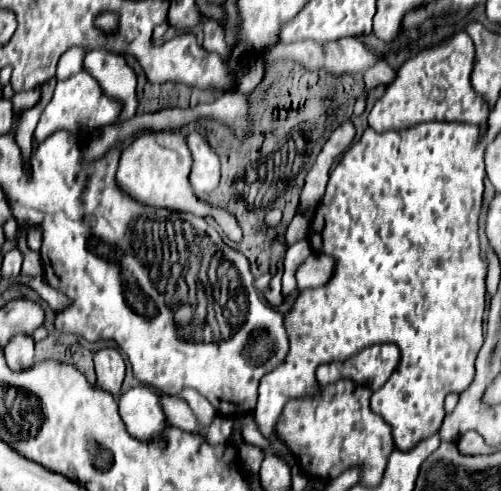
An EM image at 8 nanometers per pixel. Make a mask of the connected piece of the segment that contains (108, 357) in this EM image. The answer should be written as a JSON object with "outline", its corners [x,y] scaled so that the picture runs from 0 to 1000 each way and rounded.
{"outline":[[[206,709],[190,717],[190,758],[194,758],[194,786],[238,815],[242,807],[242,778],[250,770],[250,737],[246,725],[226,709]]]}

